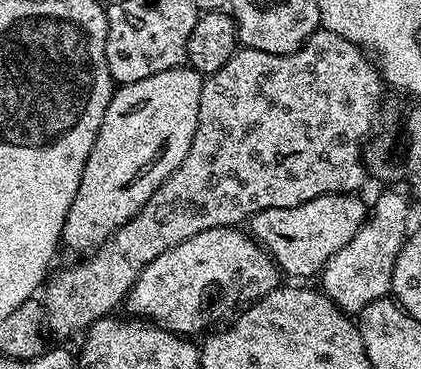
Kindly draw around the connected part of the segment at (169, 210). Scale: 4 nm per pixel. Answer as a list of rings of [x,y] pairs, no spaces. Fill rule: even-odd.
[[[317,30],[296,52],[289,56],[278,56],[277,54],[265,54],[261,50],[240,47],[232,54],[227,63],[225,63],[215,73],[208,75],[203,81],[203,97],[199,107],[199,121],[197,130],[193,134],[193,142],[185,162],[173,170],[163,185],[156,190],[153,198],[141,206],[141,210],[125,226],[121,226],[113,235],[96,248],[90,258],[83,258],[80,264],[75,264],[72,268],[63,268],[59,273],[52,275],[46,281],[45,287],[41,292],[41,303],[45,313],[45,328],[48,333],[55,336],[75,336],[86,333],[91,325],[96,324],[104,316],[112,315],[116,310],[115,307],[122,305],[131,292],[131,287],[137,282],[141,270],[153,262],[153,258],[161,258],[165,250],[173,250],[173,246],[181,246],[193,234],[201,234],[201,230],[213,230],[214,228],[229,228],[232,226],[242,225],[250,221],[254,212],[260,212],[266,208],[292,208],[301,206],[301,202],[309,202],[309,198],[317,198],[325,194],[337,194],[346,192],[355,194],[360,191],[363,180],[365,181],[365,169],[363,166],[363,145],[368,143],[372,135],[371,119],[375,116],[375,107],[379,104],[379,95],[385,89],[385,81],[381,75],[380,69],[373,63],[372,57],[364,49],[358,48],[351,44],[345,38],[326,30]]]

